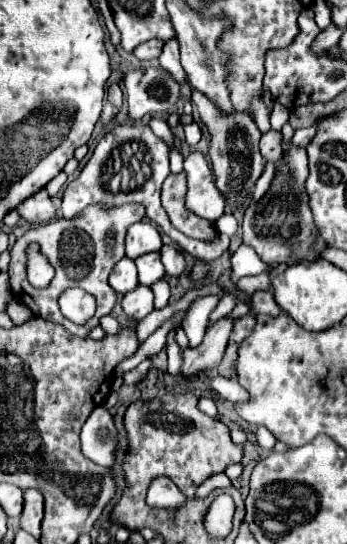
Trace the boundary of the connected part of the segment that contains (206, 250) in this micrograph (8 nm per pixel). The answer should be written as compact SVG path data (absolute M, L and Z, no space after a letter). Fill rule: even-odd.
M140 123L116 125L110 133L106 133L100 139L92 157L80 171L80 177L74 179L68 185L68 189L64 191L64 201L62 201L62 209L60 209L62 217L72 219L78 213L82 213L84 207L94 205L94 203L118 207L118 205L136 201L146 207L146 217L150 221L158 223L162 227L162 231L180 245L182 251L186 251L192 257L204 259L204 261L212 261L212 259L220 257L224 251L228 251L228 245L230 245L228 235L218 233L212 241L198 241L198 239L186 237L184 233L180 233L172 227L164 207L160 205L160 187L162 187L164 179L170 175L168 155L170 155L170 147L160 137L156 137L148 125L140 125Z

